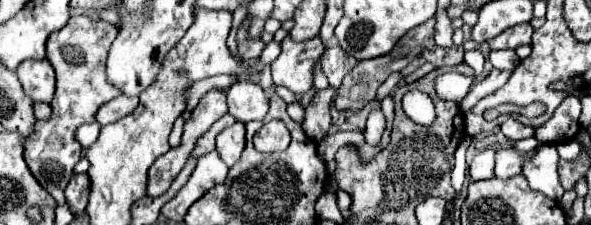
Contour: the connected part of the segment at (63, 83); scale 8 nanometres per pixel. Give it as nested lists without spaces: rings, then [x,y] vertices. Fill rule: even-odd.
[[[72,16],[68,24],[62,30],[52,32],[46,42],[46,58],[56,70],[56,94],[50,102],[52,116],[46,122],[34,124],[32,134],[24,140],[24,160],[40,186],[54,196],[58,206],[66,202],[64,188],[74,174],[74,166],[82,158],[82,146],[74,138],[76,128],[80,124],[94,122],[98,108],[122,94],[106,78],[106,56],[116,34],[118,28],[108,22]]]

